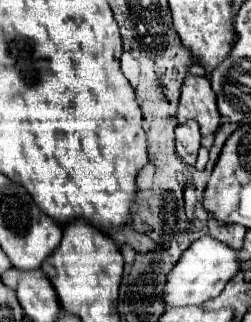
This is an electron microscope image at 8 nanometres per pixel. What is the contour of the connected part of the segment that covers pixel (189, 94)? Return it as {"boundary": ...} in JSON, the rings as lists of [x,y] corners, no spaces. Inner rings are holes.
{"boundary":[[[188,75],[182,83],[178,101],[178,123],[196,119],[202,135],[214,133],[220,127],[220,113],[216,109],[216,95],[212,93],[210,81],[206,77]]]}

